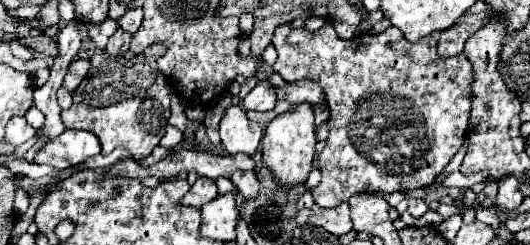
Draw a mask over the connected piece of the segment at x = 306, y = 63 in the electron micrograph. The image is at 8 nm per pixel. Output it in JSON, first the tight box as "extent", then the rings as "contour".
{"extent":[273,22,473,208],"contour":[[[329,22],[315,32],[281,24],[275,30],[273,46],[279,54],[273,70],[285,82],[313,80],[325,94],[329,110],[329,138],[327,146],[319,154],[323,180],[311,190],[317,206],[335,208],[361,192],[409,192],[431,186],[463,144],[473,100],[473,66],[463,52],[449,58],[439,56],[435,36],[421,38],[421,42],[411,44],[405,40],[401,30],[391,26],[383,34],[361,34],[351,40],[343,40]]]}

